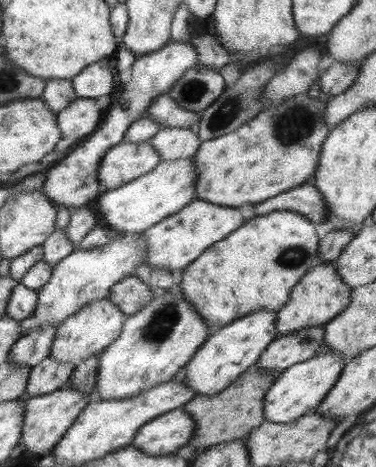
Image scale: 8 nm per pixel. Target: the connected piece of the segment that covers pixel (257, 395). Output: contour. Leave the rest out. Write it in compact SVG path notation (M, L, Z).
M257 364L249 366L232 384L212 396L194 395L183 410L193 418L195 431L187 446L198 450L231 440L246 439L249 433L264 421L264 397L266 391L276 380L275 372L260 368Z

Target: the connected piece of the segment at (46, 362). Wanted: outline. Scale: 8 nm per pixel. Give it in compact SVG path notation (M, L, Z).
M50 354L46 358L42 359L42 362L39 365L31 367L25 393L30 397L40 396L50 394L63 386L67 386L74 369L75 366L73 364L58 362Z

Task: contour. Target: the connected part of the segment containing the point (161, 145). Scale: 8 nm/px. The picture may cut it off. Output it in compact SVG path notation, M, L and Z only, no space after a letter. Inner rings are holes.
M162 128L148 141L162 160L172 161L194 157L202 141L191 129Z

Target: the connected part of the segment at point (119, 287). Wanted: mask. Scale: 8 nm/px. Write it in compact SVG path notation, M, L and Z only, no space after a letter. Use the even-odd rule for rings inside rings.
M136 275L113 284L108 297L126 316L135 314L153 299L151 287Z

